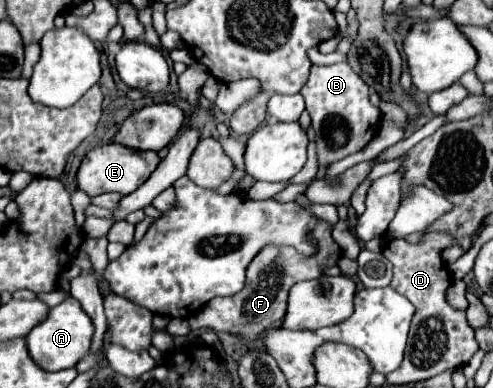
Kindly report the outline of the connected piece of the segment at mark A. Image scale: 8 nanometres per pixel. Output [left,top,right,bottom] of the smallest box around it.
[27,297,95,371]

